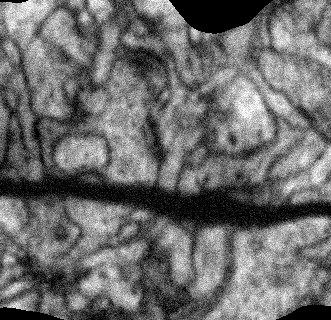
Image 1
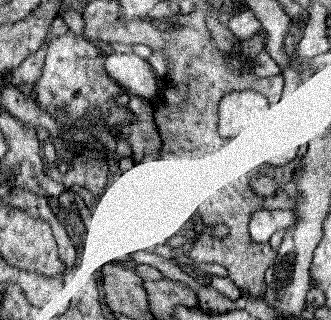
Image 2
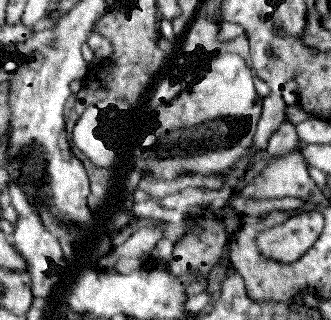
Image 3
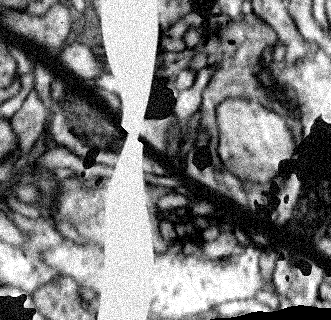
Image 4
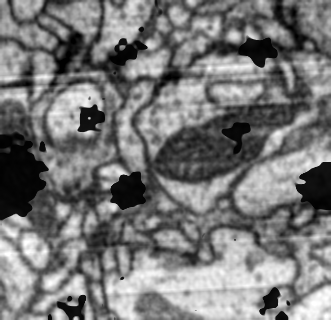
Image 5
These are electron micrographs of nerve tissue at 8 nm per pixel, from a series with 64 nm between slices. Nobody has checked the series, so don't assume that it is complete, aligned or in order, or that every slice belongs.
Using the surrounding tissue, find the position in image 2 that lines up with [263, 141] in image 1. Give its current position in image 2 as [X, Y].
[49, 101]

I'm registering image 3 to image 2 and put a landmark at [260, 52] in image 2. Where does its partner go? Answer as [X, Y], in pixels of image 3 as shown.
[88, 71]

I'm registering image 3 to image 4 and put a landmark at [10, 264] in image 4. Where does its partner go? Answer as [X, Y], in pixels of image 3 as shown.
[306, 267]

